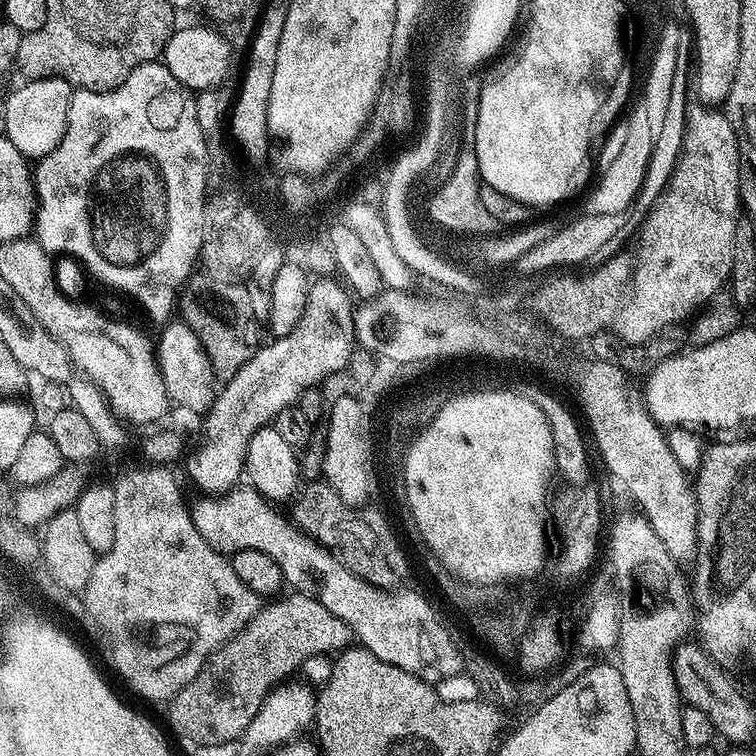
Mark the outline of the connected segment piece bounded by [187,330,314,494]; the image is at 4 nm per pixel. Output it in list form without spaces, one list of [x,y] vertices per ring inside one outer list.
[[[288,330],[282,335],[270,344],[261,345],[234,378],[225,381],[205,413],[204,445],[192,457],[187,457],[188,476],[208,491],[205,493],[222,494],[234,488],[245,475],[244,455],[252,435],[269,425],[282,409],[293,407],[310,388],[304,382],[304,368],[314,364],[314,356],[306,350],[310,334],[294,334]]]

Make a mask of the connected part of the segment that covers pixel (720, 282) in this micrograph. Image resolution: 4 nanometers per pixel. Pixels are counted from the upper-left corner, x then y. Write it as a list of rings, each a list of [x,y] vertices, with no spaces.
[[[699,102],[689,103],[685,108],[684,140],[680,144],[680,155],[676,158],[672,177],[663,185],[662,192],[640,228],[640,245],[634,251],[635,268],[630,291],[618,313],[620,336],[628,346],[645,344],[654,334],[658,334],[658,330],[687,321],[693,313],[704,308],[712,295],[728,284],[734,230],[742,215],[742,205],[738,138],[723,111]]]

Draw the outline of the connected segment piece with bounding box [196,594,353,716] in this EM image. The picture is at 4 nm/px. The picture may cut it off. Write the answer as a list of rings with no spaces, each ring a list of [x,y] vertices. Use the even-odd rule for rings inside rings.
[[[288,595],[292,596],[285,600],[277,599],[272,602],[277,604],[269,608],[261,607],[246,627],[208,657],[202,671],[196,675],[197,678],[210,680],[210,694],[214,694],[216,700],[220,698],[222,704],[228,704],[228,712],[253,712],[256,716],[265,696],[278,684],[287,681],[293,675],[291,672],[296,672],[304,660],[312,655],[339,654],[349,647],[353,635],[342,618],[330,614],[330,610],[326,610],[326,606],[322,606],[322,602],[313,596]]]

